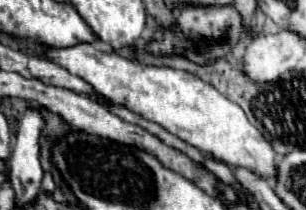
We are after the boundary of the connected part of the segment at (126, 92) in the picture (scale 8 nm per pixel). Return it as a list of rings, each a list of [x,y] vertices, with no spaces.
[[[79,44],[63,50],[49,48],[47,56],[49,60],[55,60],[67,68],[71,74],[87,80],[113,104],[125,106],[131,112],[161,124],[165,130],[197,150],[213,154],[213,158],[225,162],[227,166],[243,166],[247,170],[255,170],[255,174],[263,174],[267,180],[275,178],[277,162],[271,144],[263,138],[263,134],[259,134],[259,130],[255,130],[255,126],[251,126],[245,112],[235,106],[235,102],[219,94],[211,84],[199,80],[197,76],[165,66],[157,68],[131,62],[113,52],[103,52],[95,44]]]

